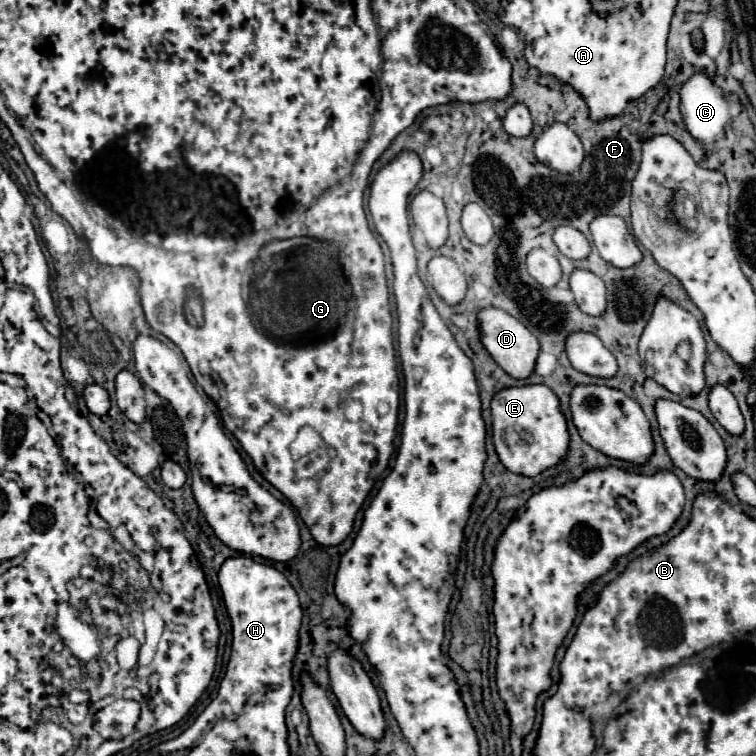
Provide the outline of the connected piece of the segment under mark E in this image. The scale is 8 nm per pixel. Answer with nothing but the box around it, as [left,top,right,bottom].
[491,384,569,476]

